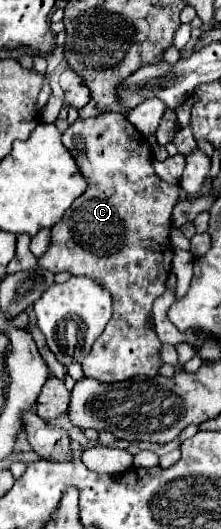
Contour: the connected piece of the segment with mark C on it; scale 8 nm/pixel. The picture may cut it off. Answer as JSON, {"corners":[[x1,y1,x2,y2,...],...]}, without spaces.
{"corners":[[101,112,95,118,85,120,79,118,63,132,61,142,71,152,83,178,87,180,87,190,73,202,73,206,69,206,69,210,65,210,61,222,51,228,51,246,45,256,39,258,39,264,55,274,67,270,73,276,95,278,109,290,113,298,113,316,103,334,93,344,91,352,85,356,83,376,97,378,99,382,121,382,137,374,157,376,159,368,163,366,159,356,163,344,151,326,151,306,155,298,165,292,165,282,171,272,171,210,179,202,181,186,161,182,153,168,153,152,149,150,149,140,141,136,135,126,119,112]]}

